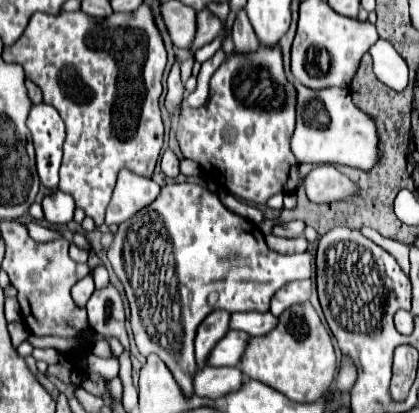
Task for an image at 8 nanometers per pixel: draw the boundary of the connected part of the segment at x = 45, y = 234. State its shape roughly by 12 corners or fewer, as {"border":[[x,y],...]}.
{"border":[[35,222],[26,227],[30,237],[39,243],[62,237]]}

